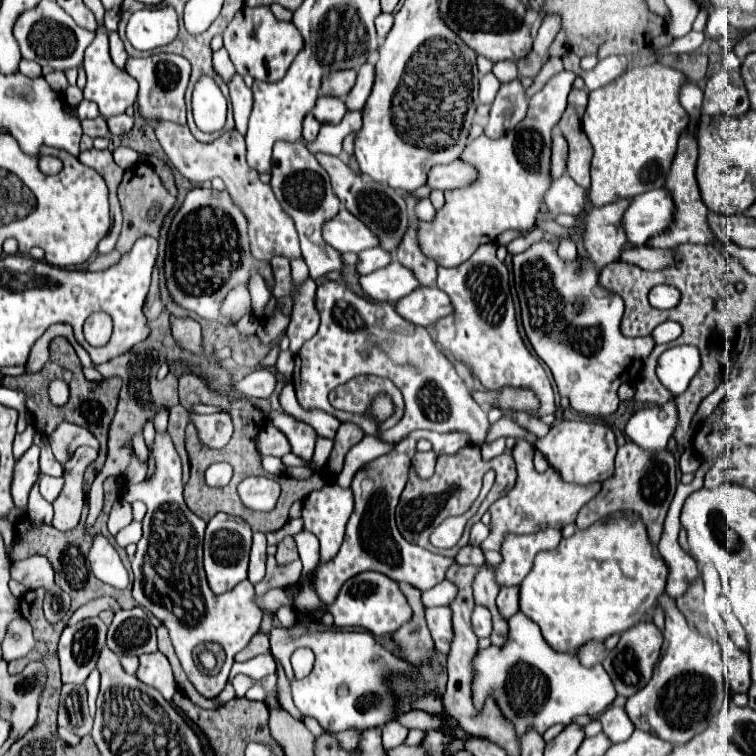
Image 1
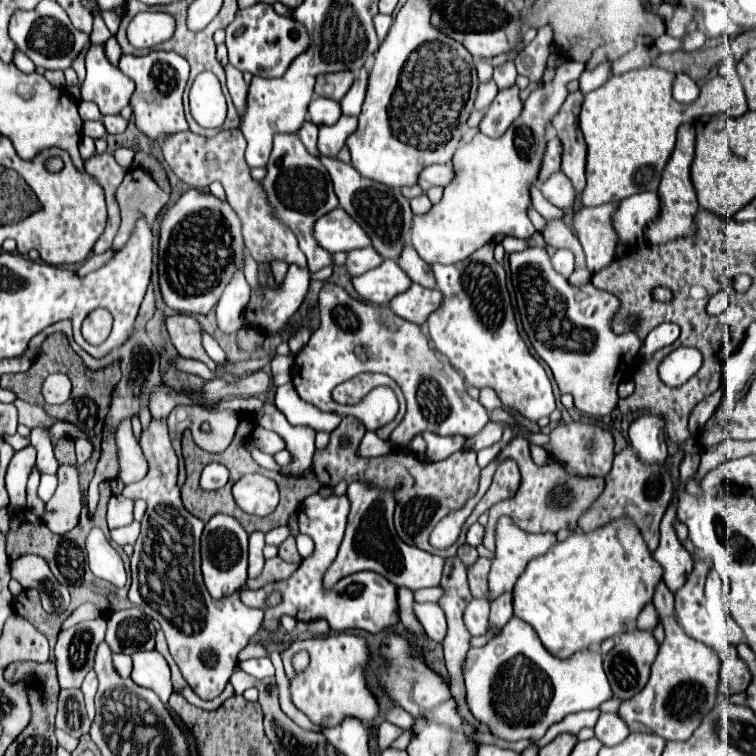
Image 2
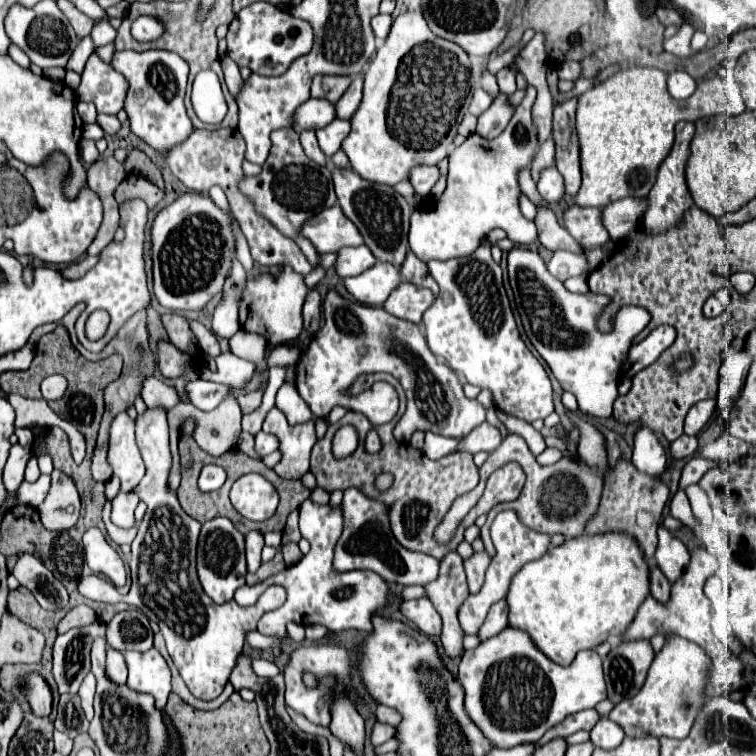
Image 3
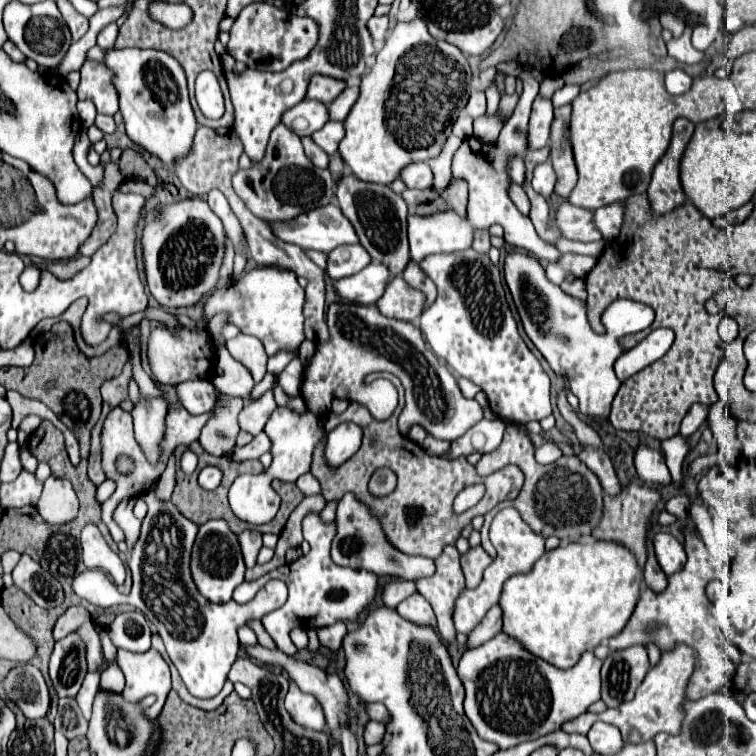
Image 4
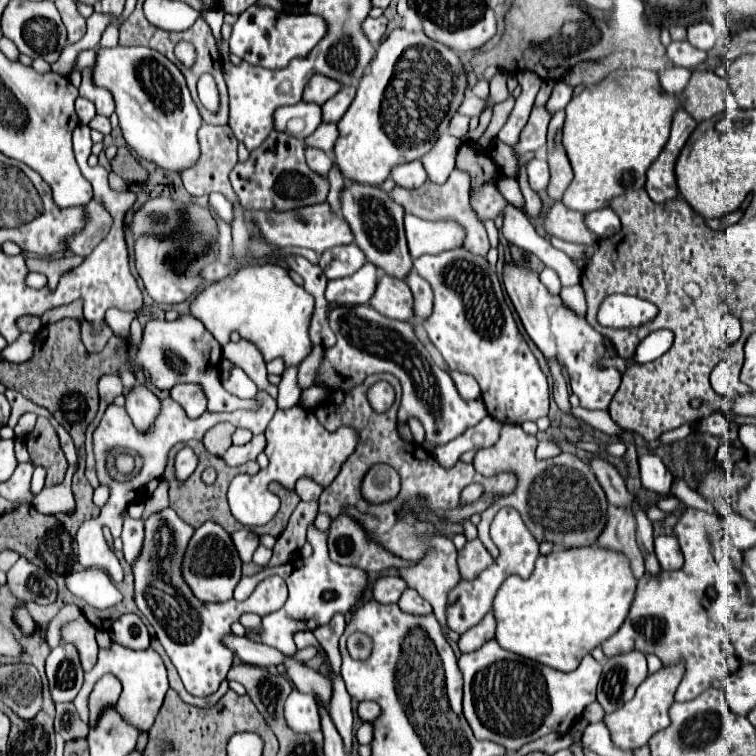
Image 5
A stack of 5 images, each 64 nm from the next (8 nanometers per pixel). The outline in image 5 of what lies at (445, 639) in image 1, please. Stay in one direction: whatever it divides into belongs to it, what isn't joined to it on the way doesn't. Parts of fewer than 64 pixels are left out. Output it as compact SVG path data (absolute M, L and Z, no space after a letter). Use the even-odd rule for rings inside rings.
M406 588L398 600L398 606L404 610L404 612L412 612L412 614L428 614L432 612L432 606L416 594L416 590L412 588Z

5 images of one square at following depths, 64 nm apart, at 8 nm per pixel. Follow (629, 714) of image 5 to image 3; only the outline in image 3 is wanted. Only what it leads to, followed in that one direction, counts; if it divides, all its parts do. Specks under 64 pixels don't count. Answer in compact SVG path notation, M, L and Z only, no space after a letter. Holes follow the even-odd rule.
M670 636L660 654L654 658L642 690L632 700L616 704L612 712L606 714L606 718L620 724L628 738L638 738L640 734L656 738L660 736L684 738L692 728L696 712L702 708L706 700L704 696L706 676L708 676L708 656L704 656L704 650L692 644L690 640Z

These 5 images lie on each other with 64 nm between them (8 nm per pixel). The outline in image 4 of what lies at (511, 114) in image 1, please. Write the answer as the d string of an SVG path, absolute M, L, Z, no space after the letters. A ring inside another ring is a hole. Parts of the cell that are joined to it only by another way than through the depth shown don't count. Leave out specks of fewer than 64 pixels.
M498 114L494 116L480 116L474 120L474 136L480 138L482 142L496 142L496 136L502 130L502 122L498 118Z

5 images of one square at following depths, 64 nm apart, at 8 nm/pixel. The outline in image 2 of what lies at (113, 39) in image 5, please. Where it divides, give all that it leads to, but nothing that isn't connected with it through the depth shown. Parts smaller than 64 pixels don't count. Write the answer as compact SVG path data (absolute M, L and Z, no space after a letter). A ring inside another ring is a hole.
M94 16L94 30L90 34L92 44L106 44L106 40L112 36L112 32L106 28L104 20L100 16Z

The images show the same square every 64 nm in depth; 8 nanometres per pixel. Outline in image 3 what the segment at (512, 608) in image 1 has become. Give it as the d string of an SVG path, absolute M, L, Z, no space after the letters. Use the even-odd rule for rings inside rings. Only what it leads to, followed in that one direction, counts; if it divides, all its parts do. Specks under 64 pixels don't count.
M500 600L500 602L496 602L496 604L490 608L490 612L488 612L484 624L482 624L480 630L478 630L480 642L484 642L484 640L496 636L500 630L506 628L506 624L508 624L508 606L504 606L504 600Z

